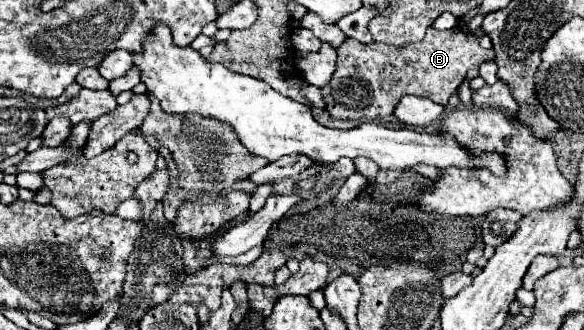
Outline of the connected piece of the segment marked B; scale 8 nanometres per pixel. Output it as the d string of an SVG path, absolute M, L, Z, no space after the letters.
M430 26L422 42L402 48L380 42L370 42L364 46L348 38L338 48L338 66L332 80L322 88L322 96L326 100L326 110L334 118L360 122L392 114L396 102L404 94L430 98L432 102L446 106L450 94L464 82L466 72L472 66L480 66L482 62L490 62L494 58L494 48L480 48L478 38L468 32L464 34L462 28L440 32Z

